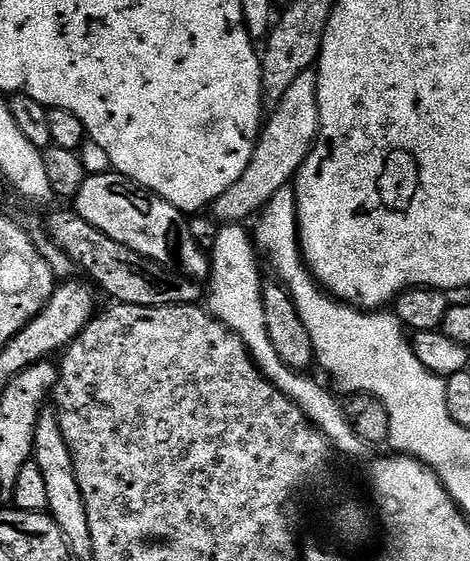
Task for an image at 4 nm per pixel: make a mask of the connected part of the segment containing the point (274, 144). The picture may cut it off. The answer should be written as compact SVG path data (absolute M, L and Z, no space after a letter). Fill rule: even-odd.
M315 68L302 71L302 75L298 75L298 79L294 79L294 84L288 88L286 95L282 95L282 99L273 108L276 110L273 113L271 110L267 114L250 163L246 167L246 171L242 171L242 179L238 179L238 183L234 183L234 187L230 187L230 191L222 191L222 195L218 195L218 199L213 201L210 206L211 216L215 217L217 222L240 221L236 223L244 223L247 217L249 219L255 218L260 210L264 208L264 205L270 203L270 199L274 199L276 192L282 191L282 187L293 184L296 174L300 172L302 163L310 155L310 151L316 143L317 135L320 134L317 87L318 79L316 78Z

